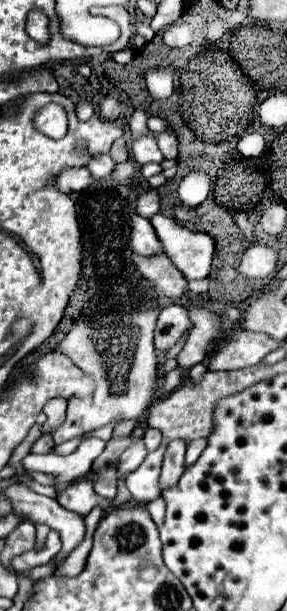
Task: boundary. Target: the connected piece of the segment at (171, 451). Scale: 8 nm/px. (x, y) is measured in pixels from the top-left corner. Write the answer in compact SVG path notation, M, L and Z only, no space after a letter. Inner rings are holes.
M172 440L168 444L168 450L164 454L162 474L160 474L160 490L178 484L178 478L184 472L184 452L186 452L186 444L182 440Z

